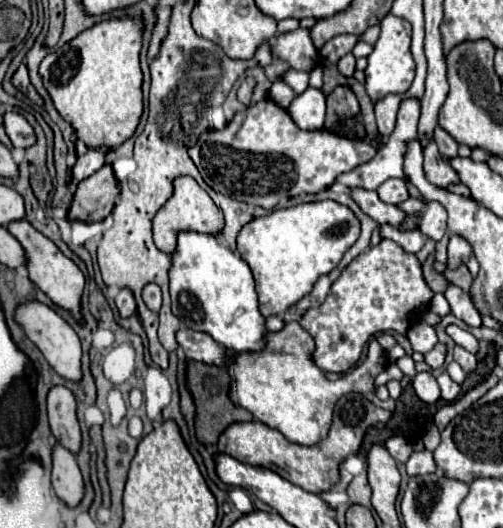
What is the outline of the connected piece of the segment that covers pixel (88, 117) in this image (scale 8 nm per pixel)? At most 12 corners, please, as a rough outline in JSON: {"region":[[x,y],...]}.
{"region":[[137,17],[95,23],[39,67],[57,111],[105,165],[143,115]]}

